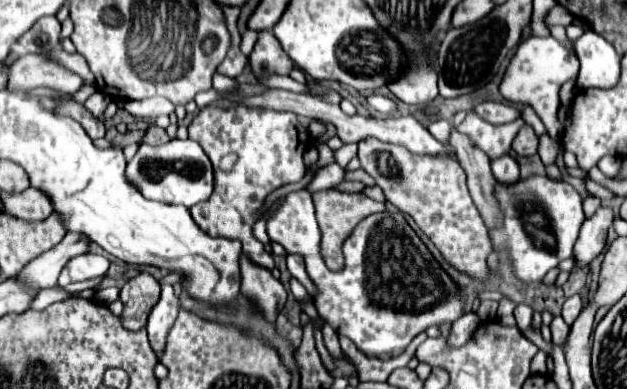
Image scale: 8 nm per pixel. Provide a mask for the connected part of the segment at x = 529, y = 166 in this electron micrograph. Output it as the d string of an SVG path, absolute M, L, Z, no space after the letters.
M537 153L533 156L522 158L522 164L520 164L520 178L522 180L535 173L546 174L545 166Z

